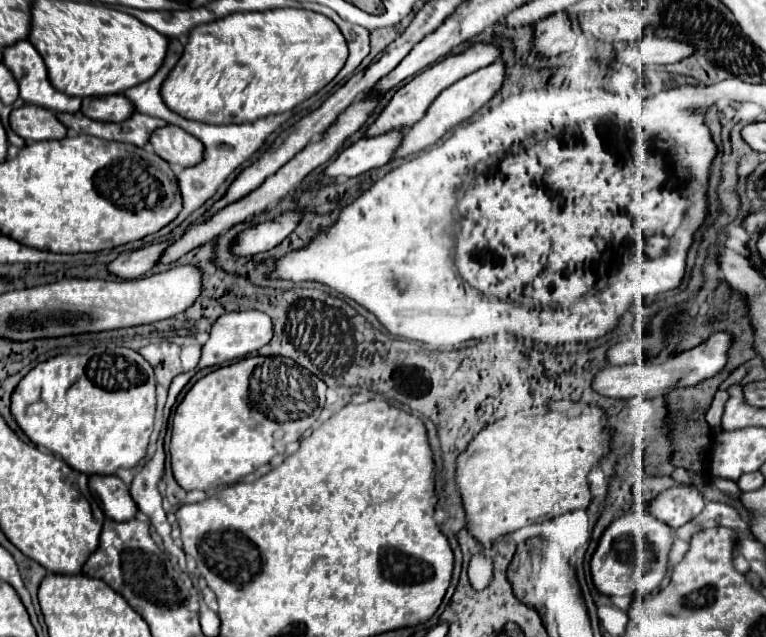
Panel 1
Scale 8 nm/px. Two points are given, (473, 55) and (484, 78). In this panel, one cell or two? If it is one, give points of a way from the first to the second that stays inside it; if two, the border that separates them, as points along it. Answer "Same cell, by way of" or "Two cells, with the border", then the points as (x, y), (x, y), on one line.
Two cells, with the border (417, 121), (425, 117), (433, 101), (447, 87), (456, 83), (459, 79), (463, 79), (463, 77), (500, 60)

